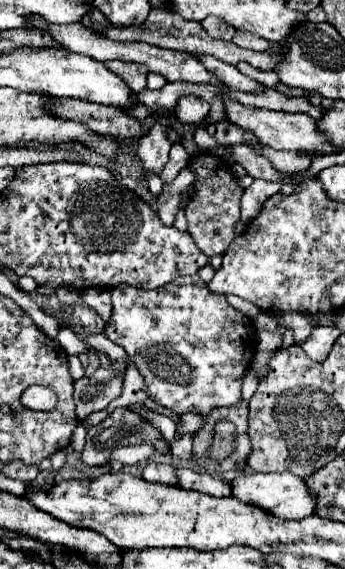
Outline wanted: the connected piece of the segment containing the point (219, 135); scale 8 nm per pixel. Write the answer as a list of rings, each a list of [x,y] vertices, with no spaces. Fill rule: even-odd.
[[[218,122],[218,124],[210,124],[208,128],[208,134],[212,134],[216,140],[218,140],[218,144],[258,144],[258,140],[254,138],[254,134],[250,134],[250,132],[244,132],[244,130],[240,130],[236,124],[232,124],[232,122]]]

